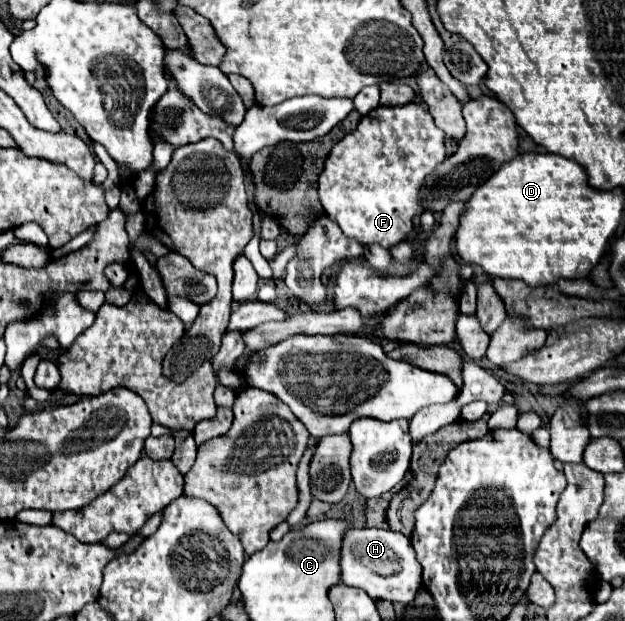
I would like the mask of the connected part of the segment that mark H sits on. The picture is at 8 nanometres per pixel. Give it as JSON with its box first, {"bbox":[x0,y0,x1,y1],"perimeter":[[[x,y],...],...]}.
{"bbox":[340,529,422,605],"perimeter":[[[348,529],[342,537],[340,569],[342,583],[364,589],[374,601],[390,599],[392,603],[398,601],[402,605],[408,605],[414,599],[416,591],[422,587],[422,567],[416,561],[410,539],[390,529]]]}

